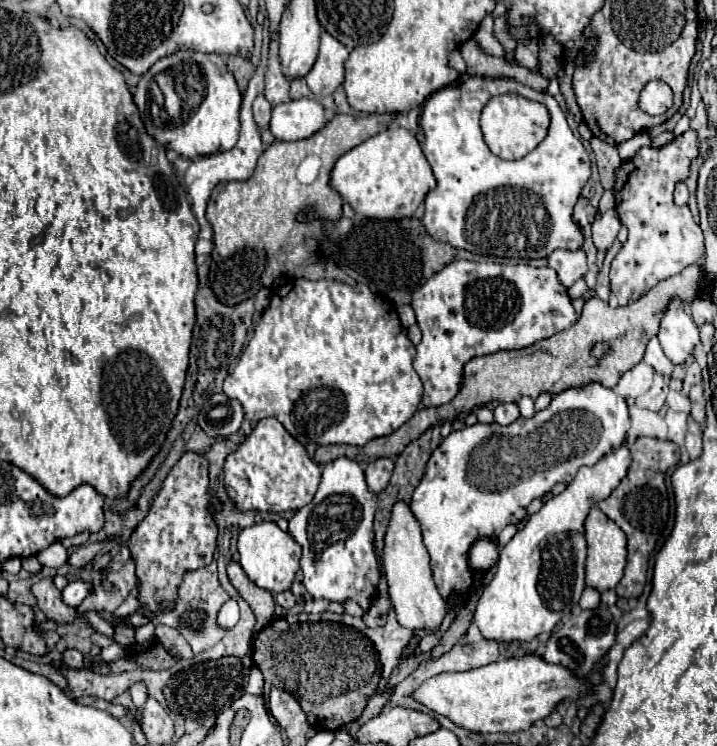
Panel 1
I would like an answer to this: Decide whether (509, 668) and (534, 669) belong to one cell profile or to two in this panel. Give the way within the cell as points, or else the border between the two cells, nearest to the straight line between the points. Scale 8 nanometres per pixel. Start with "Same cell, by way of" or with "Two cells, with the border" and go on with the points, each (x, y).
Same cell, by way of (521, 668)

